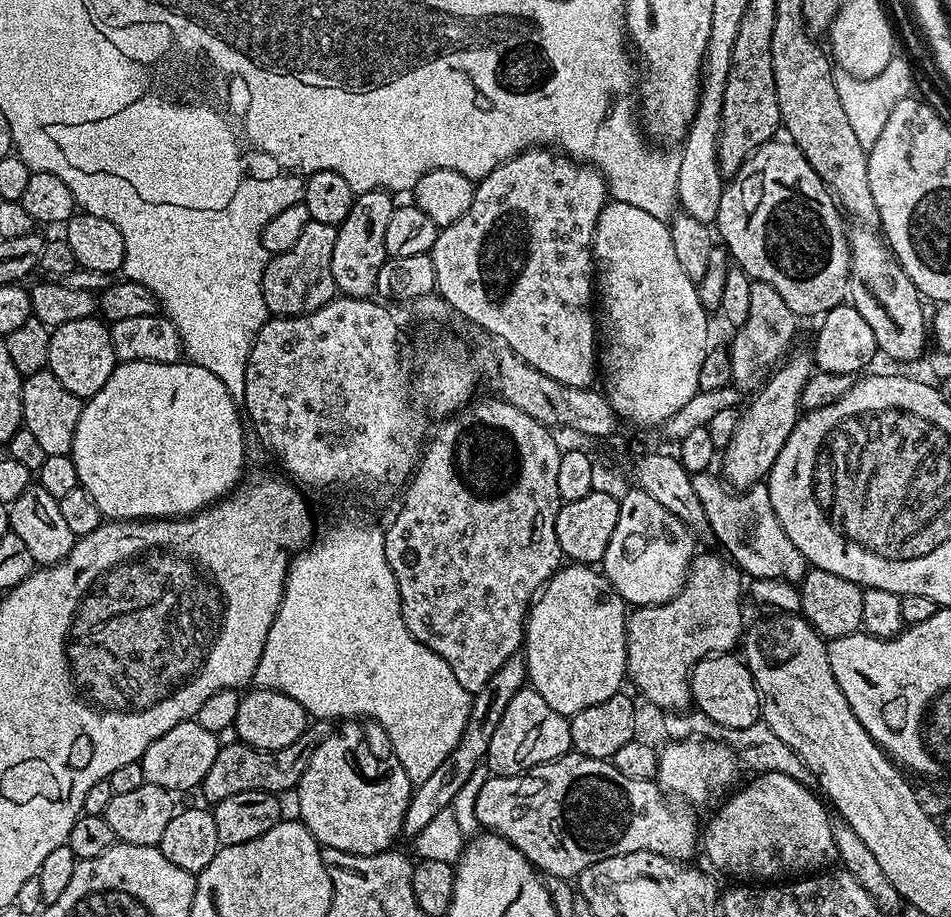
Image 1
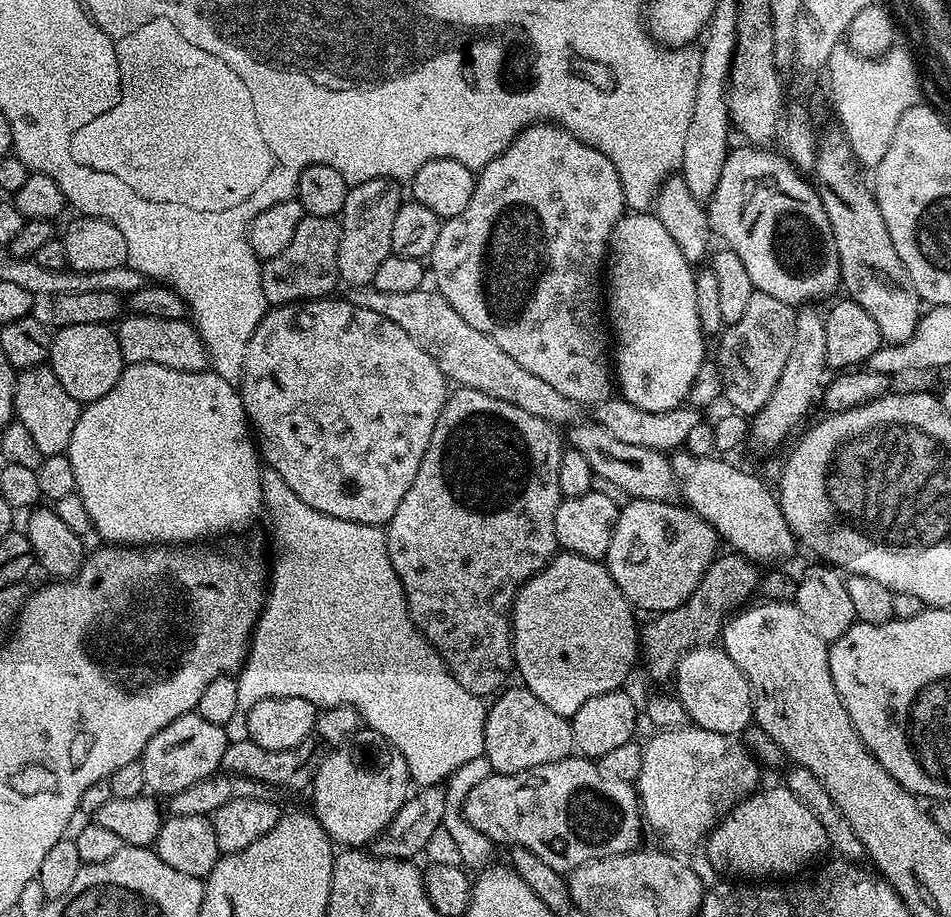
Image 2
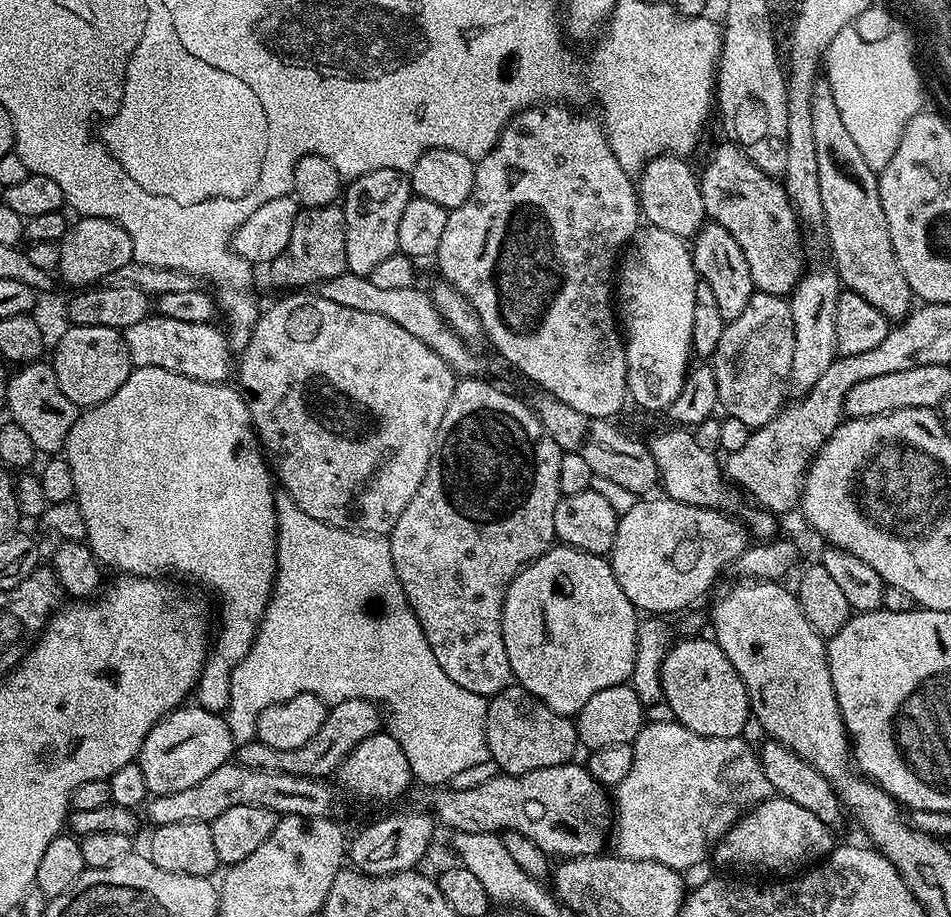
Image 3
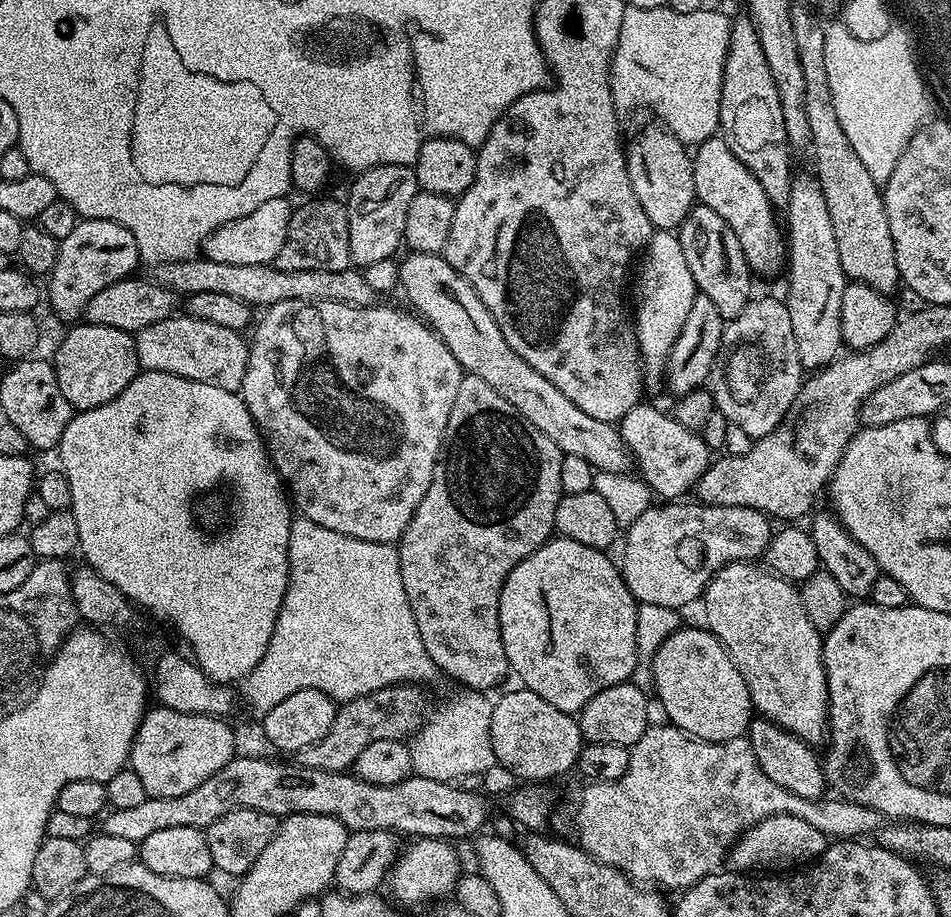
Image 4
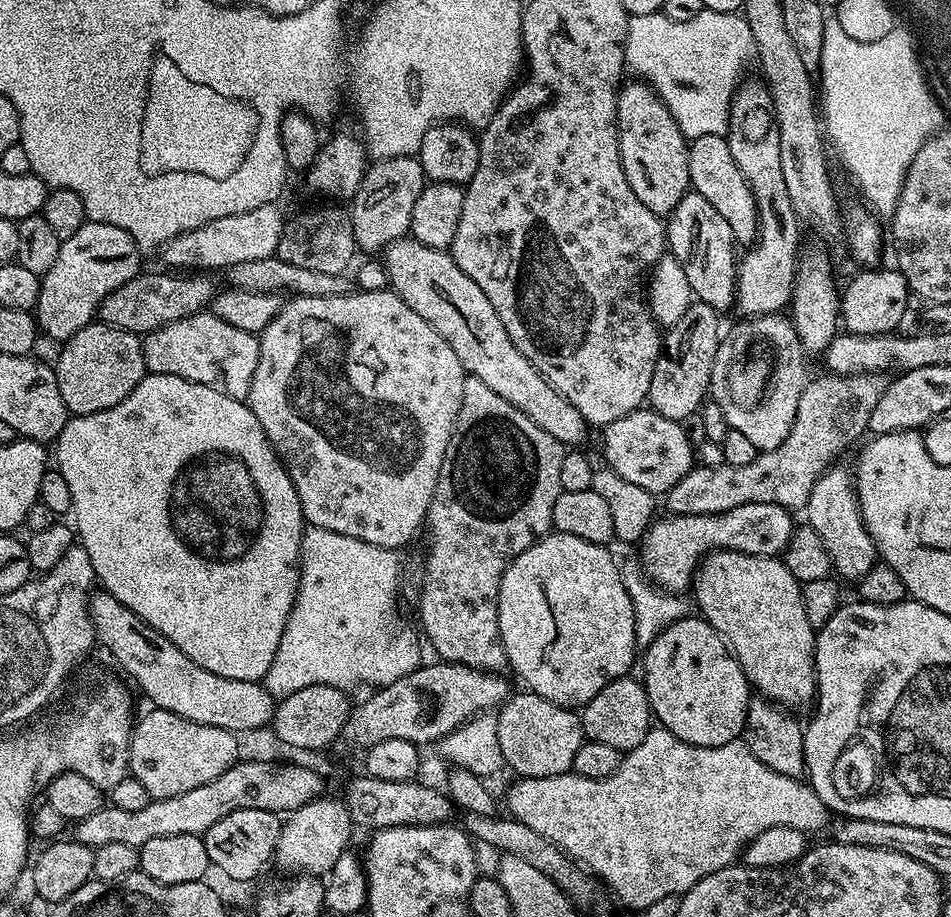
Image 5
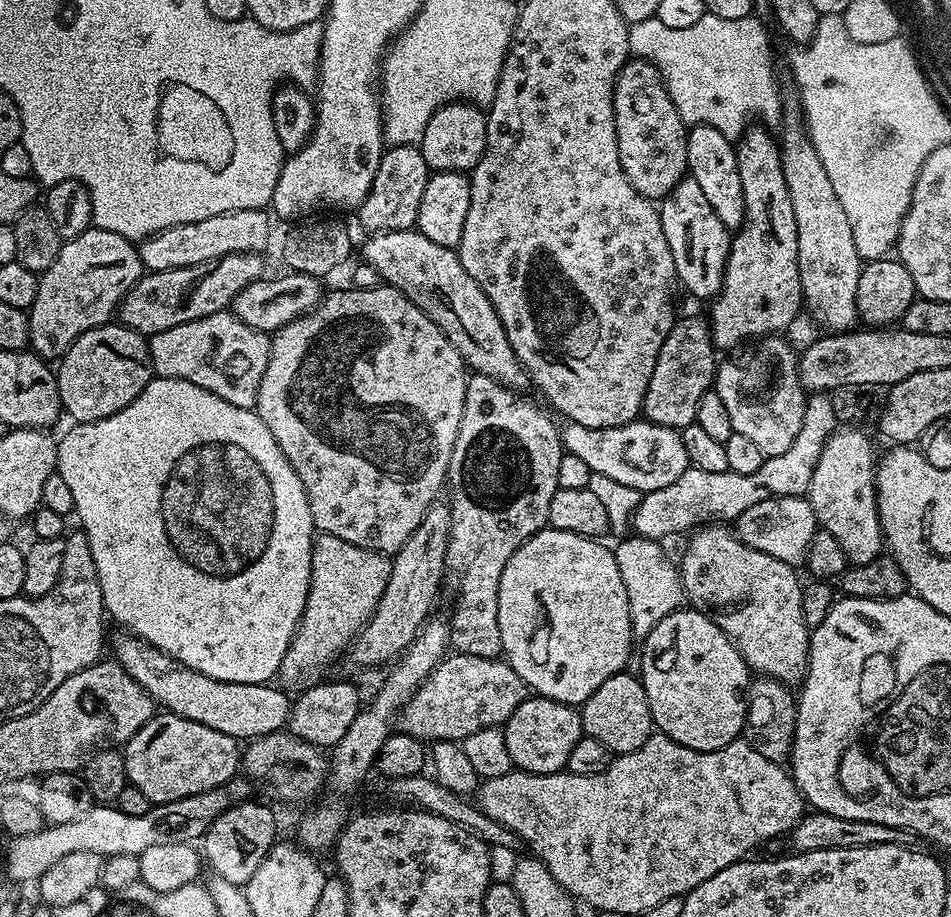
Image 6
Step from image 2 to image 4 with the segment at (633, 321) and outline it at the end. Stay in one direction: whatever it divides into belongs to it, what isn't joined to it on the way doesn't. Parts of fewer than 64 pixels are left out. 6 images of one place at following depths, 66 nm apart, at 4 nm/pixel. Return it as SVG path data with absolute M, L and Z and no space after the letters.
M670 230L655 231L639 259L634 284L634 327L644 370L644 387L656 392L665 383L668 355L689 317L690 306L697 294L696 283L686 263L679 237Z

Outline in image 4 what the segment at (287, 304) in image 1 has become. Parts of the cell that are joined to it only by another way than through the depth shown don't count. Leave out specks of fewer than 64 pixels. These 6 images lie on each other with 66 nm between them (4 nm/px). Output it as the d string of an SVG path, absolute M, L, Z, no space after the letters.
M324 198L309 199L309 204L293 211L286 242L282 242L282 250L278 250L274 261L278 270L342 270L352 264L347 203L343 199L320 199Z

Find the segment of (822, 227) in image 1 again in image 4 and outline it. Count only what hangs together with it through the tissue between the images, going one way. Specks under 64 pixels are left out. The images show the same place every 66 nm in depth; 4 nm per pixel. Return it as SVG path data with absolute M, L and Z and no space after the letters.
M715 135L695 145L692 165L697 201L710 206L734 230L734 238L738 238L738 246L742 246L742 254L746 254L753 273L772 276L779 268L781 271L786 264L786 240L781 225L780 228L776 225L777 209L766 198L766 190L762 190L758 178L734 158L728 141Z

